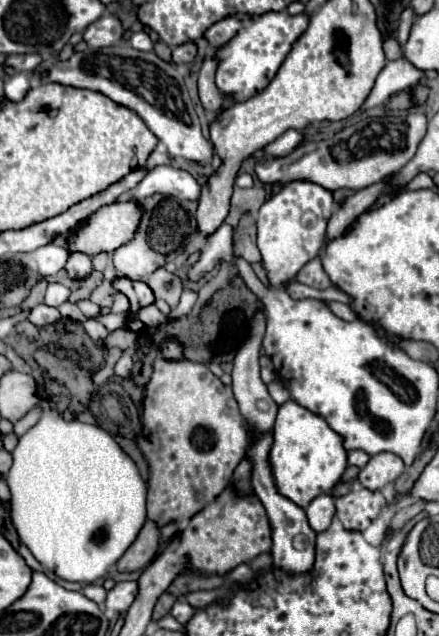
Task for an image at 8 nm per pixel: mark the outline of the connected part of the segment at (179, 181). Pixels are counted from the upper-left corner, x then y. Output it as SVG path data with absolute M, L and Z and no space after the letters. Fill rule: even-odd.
M161 165L149 171L143 181L131 191L131 201L141 201L153 194L163 197L173 197L178 201L199 199L199 185L197 181L183 169Z

